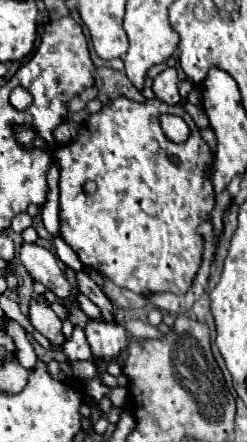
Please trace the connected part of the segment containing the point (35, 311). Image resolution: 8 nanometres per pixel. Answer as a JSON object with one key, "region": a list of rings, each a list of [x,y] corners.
{"region":[[[37,299],[31,301],[31,305],[29,305],[29,321],[39,333],[49,337],[49,341],[53,345],[63,343],[63,331],[61,331],[63,321],[55,315],[55,311],[49,307],[47,301],[37,301]]]}

